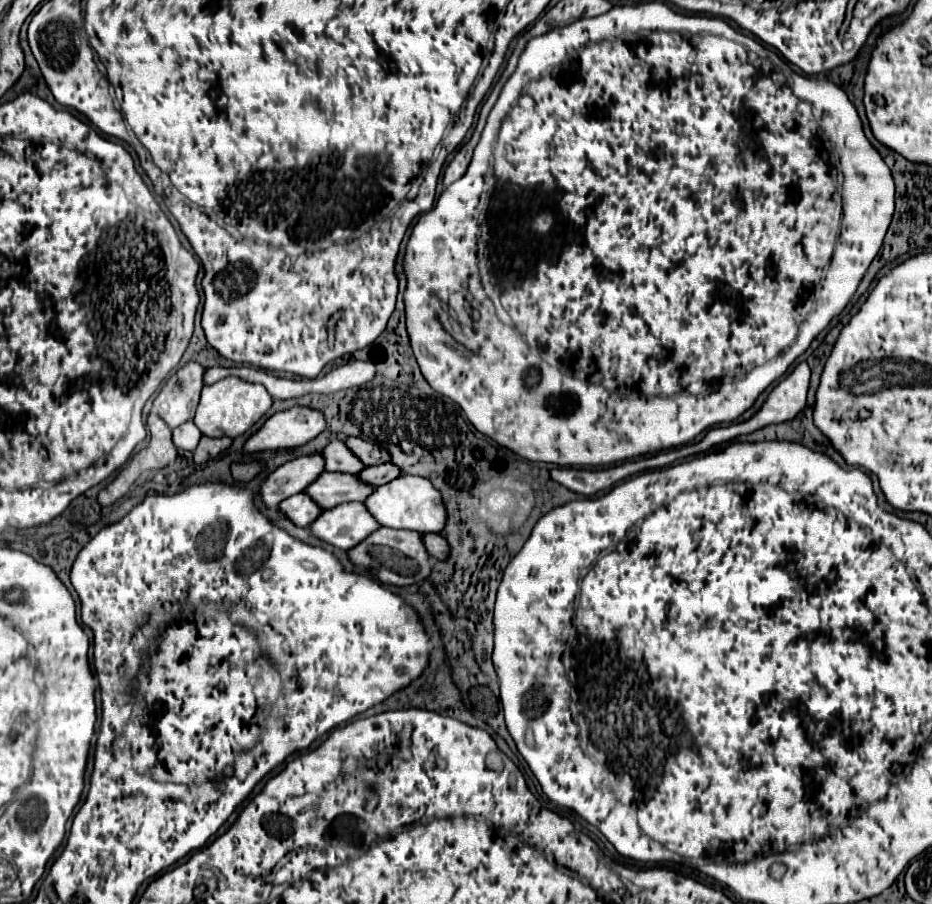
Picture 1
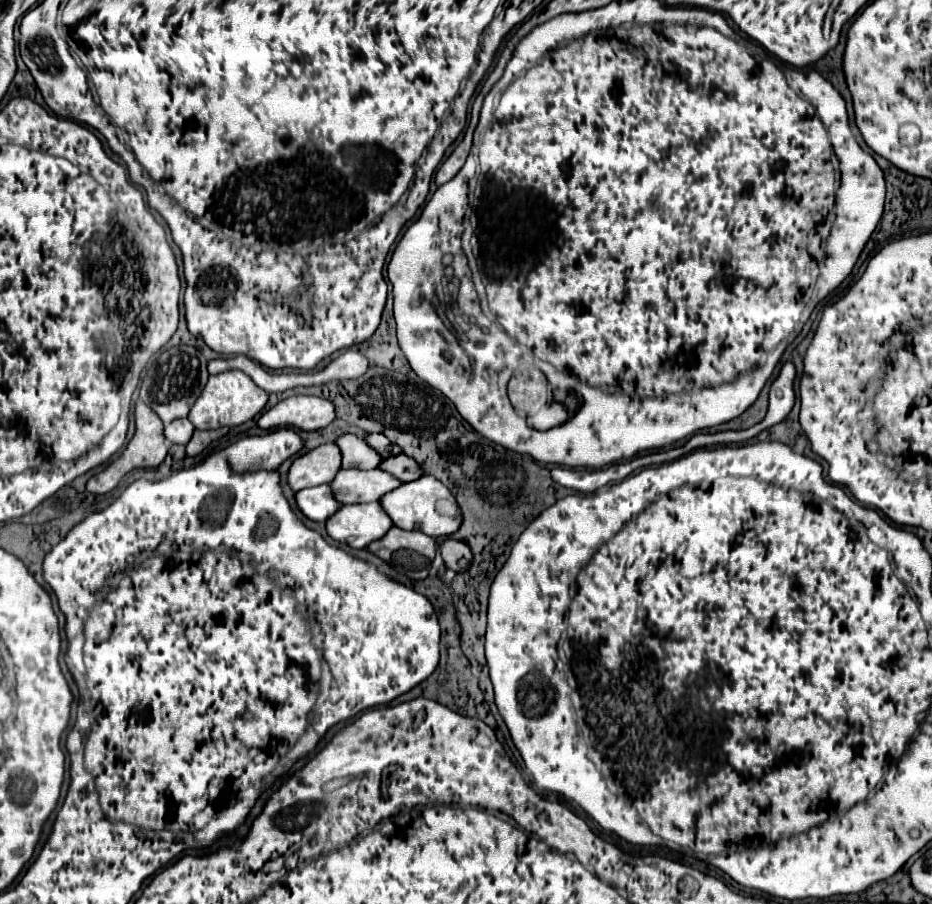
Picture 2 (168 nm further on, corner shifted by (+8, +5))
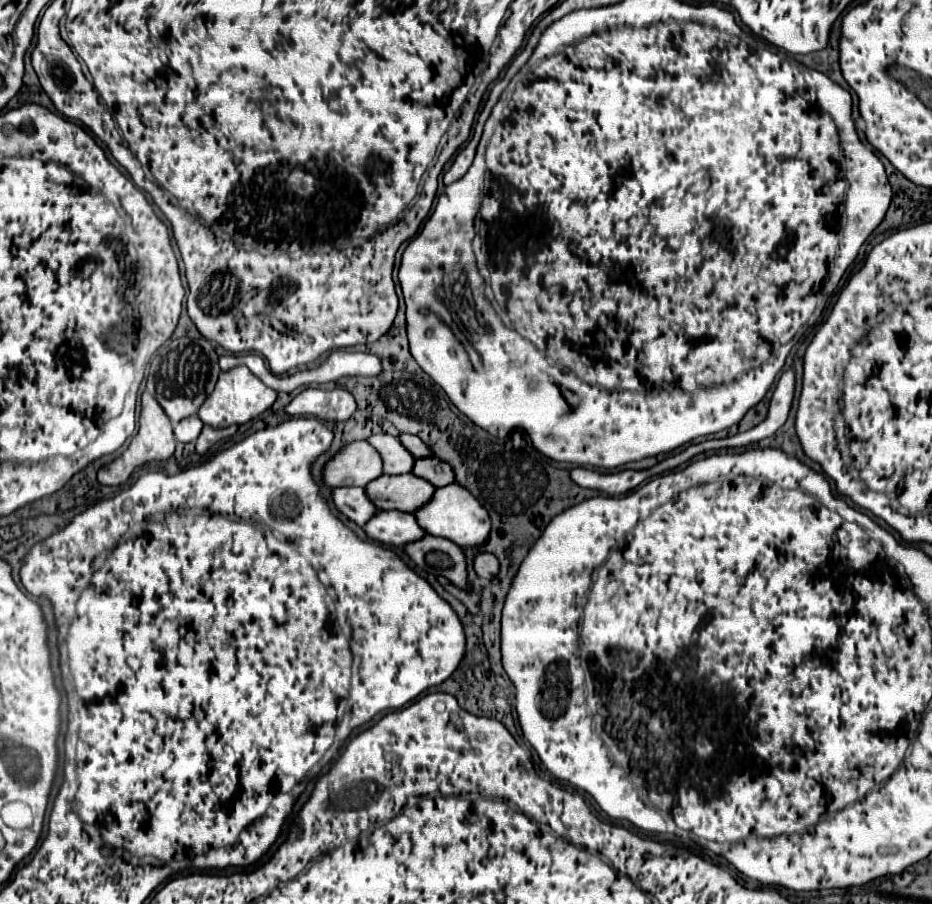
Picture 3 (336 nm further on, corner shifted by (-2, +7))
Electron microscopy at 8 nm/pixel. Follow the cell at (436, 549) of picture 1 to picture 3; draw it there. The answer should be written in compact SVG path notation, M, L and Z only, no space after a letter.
M477 554L475 556L475 572L481 576L481 578L495 578L499 574L499 562L495 560L493 554Z

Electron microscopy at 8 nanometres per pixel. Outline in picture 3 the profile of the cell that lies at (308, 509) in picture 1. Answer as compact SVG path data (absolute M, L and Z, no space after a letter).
M335 488L333 500L335 506L359 526L365 526L367 520L371 520L379 512L379 508L375 508L369 496L365 496L363 488Z

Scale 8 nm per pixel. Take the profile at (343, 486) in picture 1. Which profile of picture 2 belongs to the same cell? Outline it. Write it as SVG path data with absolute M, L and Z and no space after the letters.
M339 470L331 480L331 490L339 504L377 502L383 494L397 488L401 482L383 470Z

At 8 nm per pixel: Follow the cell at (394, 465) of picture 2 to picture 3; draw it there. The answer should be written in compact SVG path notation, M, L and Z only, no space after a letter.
M421 458L421 460L417 460L415 466L413 466L413 474L429 480L435 488L449 486L449 484L455 482L453 468L447 462L439 460L439 458Z

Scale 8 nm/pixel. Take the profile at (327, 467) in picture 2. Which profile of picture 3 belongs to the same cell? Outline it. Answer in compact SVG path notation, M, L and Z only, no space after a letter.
M365 440L347 444L327 466L325 484L331 488L359 486L365 488L371 480L383 474L383 460L379 452Z

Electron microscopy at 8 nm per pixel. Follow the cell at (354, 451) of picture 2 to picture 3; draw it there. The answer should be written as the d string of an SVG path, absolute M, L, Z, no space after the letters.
M375 434L369 442L377 448L383 458L385 474L409 474L415 464L415 456L391 434Z

